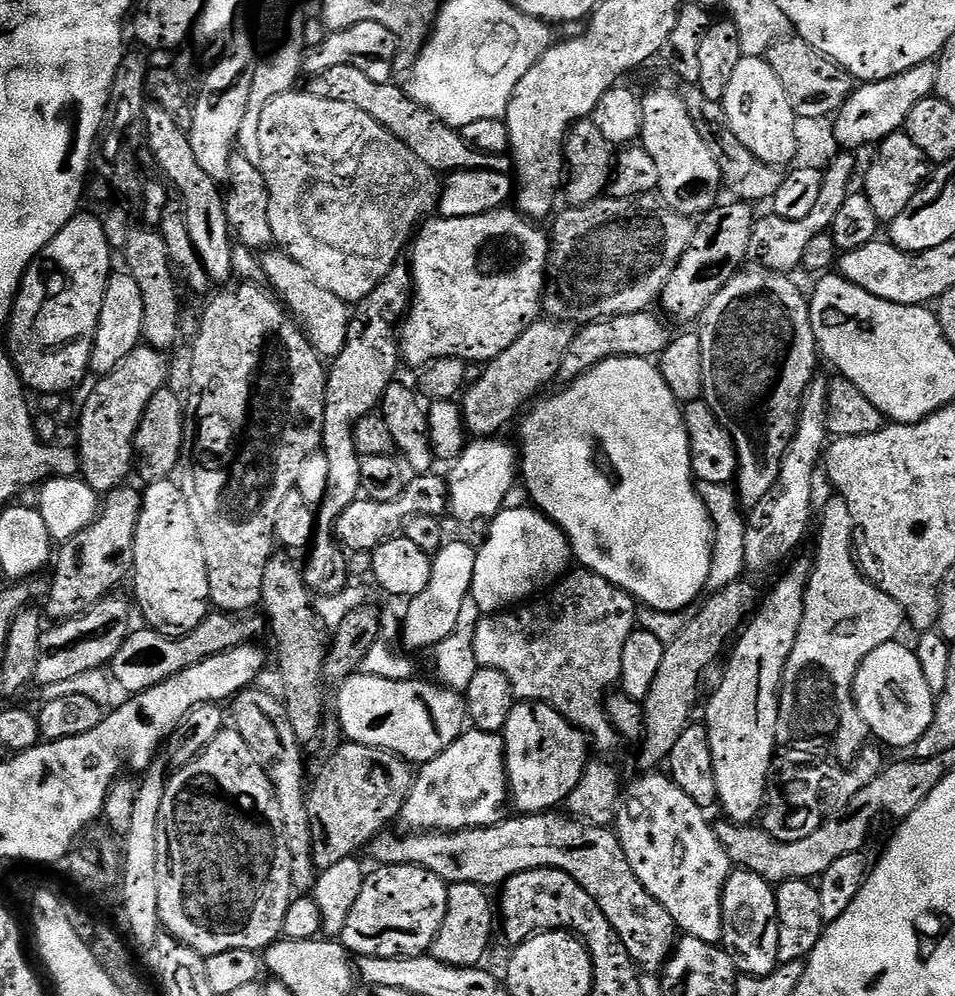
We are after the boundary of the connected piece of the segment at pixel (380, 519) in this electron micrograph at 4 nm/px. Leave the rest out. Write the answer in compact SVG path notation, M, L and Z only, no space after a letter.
M428 480L417 483L407 494L398 500L382 502L371 498L361 498L348 507L340 515L338 525L338 539L345 549L353 548L356 552L371 553L380 544L385 544L397 535L405 527L409 517L419 513L428 513L434 517L439 517L442 512L447 513L450 508L448 497L448 480Z

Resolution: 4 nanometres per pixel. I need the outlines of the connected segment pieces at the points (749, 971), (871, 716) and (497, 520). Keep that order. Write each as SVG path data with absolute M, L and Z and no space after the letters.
M733 870L729 874L721 898L723 947L732 953L737 969L746 976L765 976L780 964L779 908L776 888L758 874Z
M898 643L880 645L865 658L854 678L852 700L869 726L871 735L880 739L881 745L911 749L918 738L926 734L934 718L937 697L922 670L919 655Z
M505 507L496 516L493 516L487 525L488 537L480 548L480 553L475 553L471 561L472 566L472 591L471 599L477 601L484 610L504 610L509 606L519 605L529 598L535 597L541 590L547 589L556 583L569 571L573 563L574 553L572 545L569 544L567 536L559 525L549 520L543 512L535 507L511 508Z

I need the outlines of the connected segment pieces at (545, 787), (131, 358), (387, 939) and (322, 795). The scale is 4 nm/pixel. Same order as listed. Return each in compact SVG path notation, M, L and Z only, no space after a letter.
M543 702L513 703L510 718L504 723L502 729L502 739L504 757L508 765L510 800L513 805L516 803L515 811L520 814L544 812L563 805L568 795L578 786L584 773L584 765L590 760L590 755L588 756L590 744L585 733L558 709Z
M141 346L135 348L133 352L126 358L126 362L122 362L117 366L109 376L101 376L95 382L96 385L92 388L92 393L84 400L84 409L80 412L80 424L78 423L78 449L80 448L80 464L84 467L82 472L83 479L89 482L97 482L96 480L116 480L112 482L124 482L128 475L133 475L134 472L134 453L136 450L136 431L138 426L142 422L142 414L146 410L146 406L150 402L150 398L154 398L154 394L158 394L160 388L165 387L169 383L168 381L168 360L163 351L158 348L150 348L147 346Z
M390 864L377 869L377 872L369 871L365 875L362 894L358 894L358 902L354 902L350 918L346 918L342 937L344 947L360 956L412 957L427 953L442 926L442 918L446 918L448 884L438 874L416 864Z
M344 742L329 756L332 757L307 789L307 808L313 830L312 863L320 870L334 866L334 862L342 862L347 856L356 856L363 844L371 845L387 829L384 827L399 817L414 779L413 765L384 748Z

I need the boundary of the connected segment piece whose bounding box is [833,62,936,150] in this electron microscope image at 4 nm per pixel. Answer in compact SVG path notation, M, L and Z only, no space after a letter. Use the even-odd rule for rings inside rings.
M919 64L897 76L885 80L864 82L853 91L848 101L835 113L833 126L836 141L844 150L856 150L863 144L879 145L892 132L901 131L914 106L929 99L936 91L936 65Z

